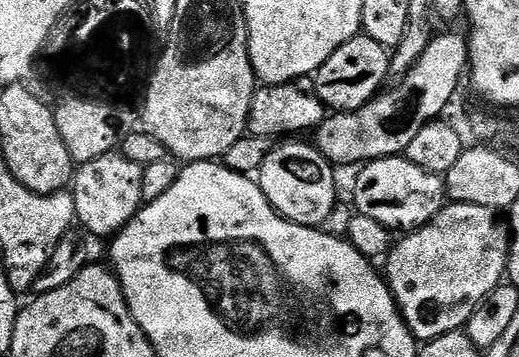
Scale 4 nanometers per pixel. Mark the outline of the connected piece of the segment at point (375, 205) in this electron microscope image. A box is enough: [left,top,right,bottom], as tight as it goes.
[355,155,446,233]

